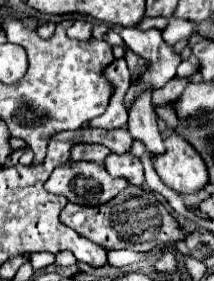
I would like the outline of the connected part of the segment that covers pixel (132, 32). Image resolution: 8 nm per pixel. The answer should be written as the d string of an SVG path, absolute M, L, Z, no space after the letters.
M123 28L121 38L129 50L133 50L137 56L145 60L147 68L141 74L131 76L131 86L123 100L125 110L131 110L139 94L143 94L145 90L163 88L175 76L181 56L175 52L173 46L165 44L159 30L143 32L139 28Z

